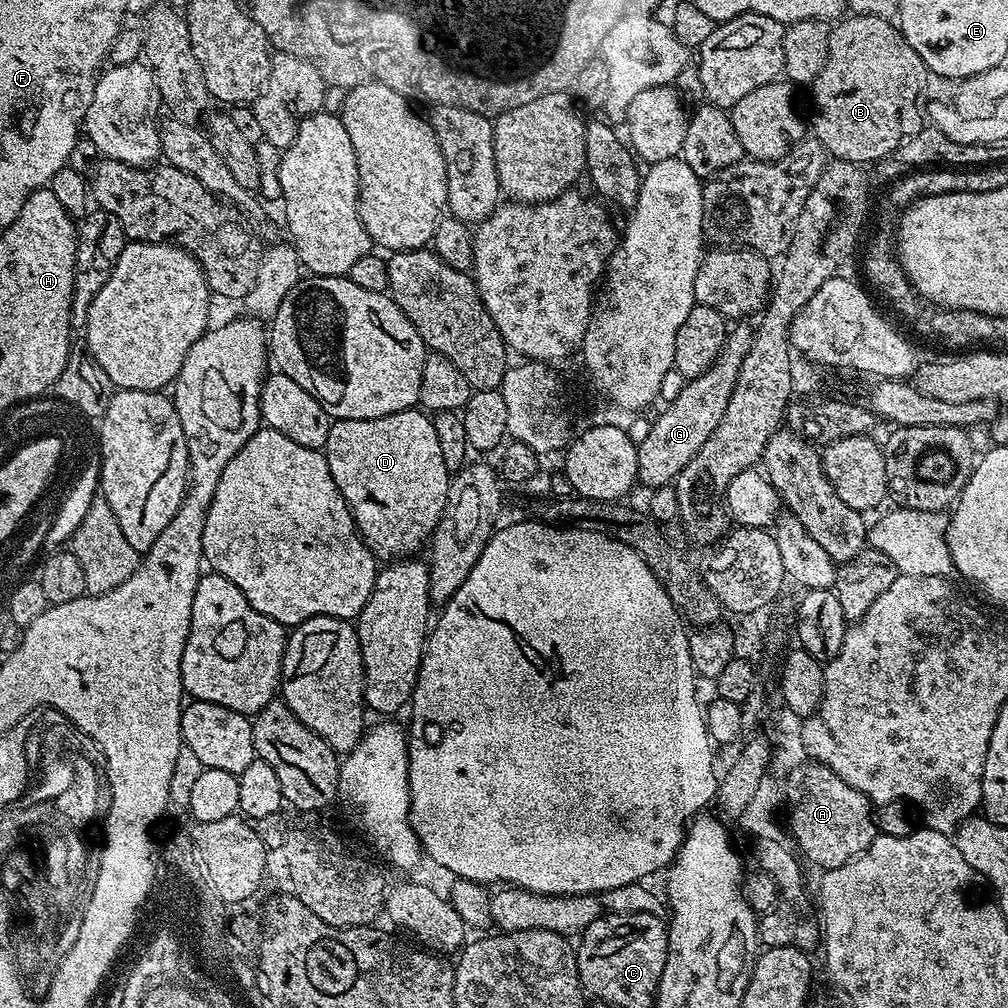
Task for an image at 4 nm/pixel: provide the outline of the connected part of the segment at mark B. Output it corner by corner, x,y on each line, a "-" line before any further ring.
855,14
845,15
839,22
831,25
830,50
826,58
826,66
822,66
818,78
813,80
810,85
810,91
812,91
811,135
820,141
820,145
824,147
824,151
829,157
837,160
845,160
851,164
869,166
868,164
874,163
875,160
884,160
887,156
889,158
904,140
917,135
922,127
922,121
920,121
920,91
923,90
924,83
927,80
930,80
928,67
922,62
922,58
918,58
914,46
910,46
910,42
906,42
906,38
892,20
883,20
882,18
874,18
873,16
857,16

